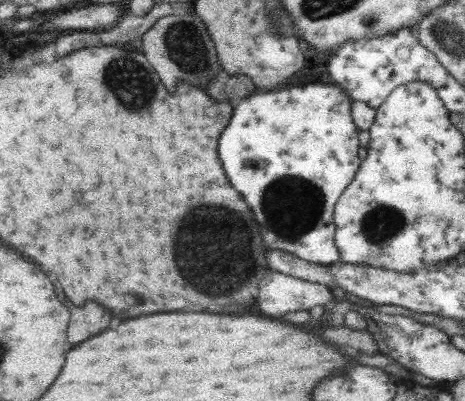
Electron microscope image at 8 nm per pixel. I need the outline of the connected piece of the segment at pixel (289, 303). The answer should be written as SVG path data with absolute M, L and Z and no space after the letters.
M269 270L260 280L259 294L256 306L270 316L309 310L314 306L328 304L334 299L333 292L322 284L300 280L273 270Z

